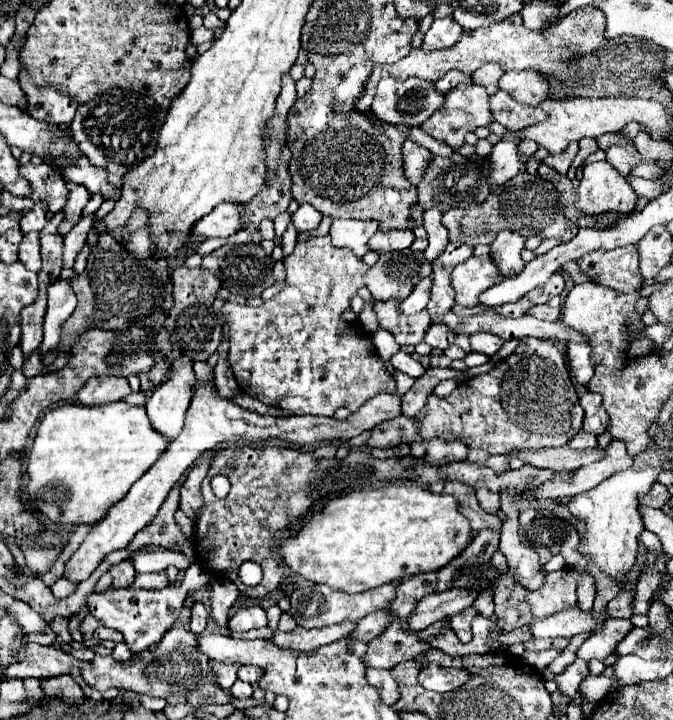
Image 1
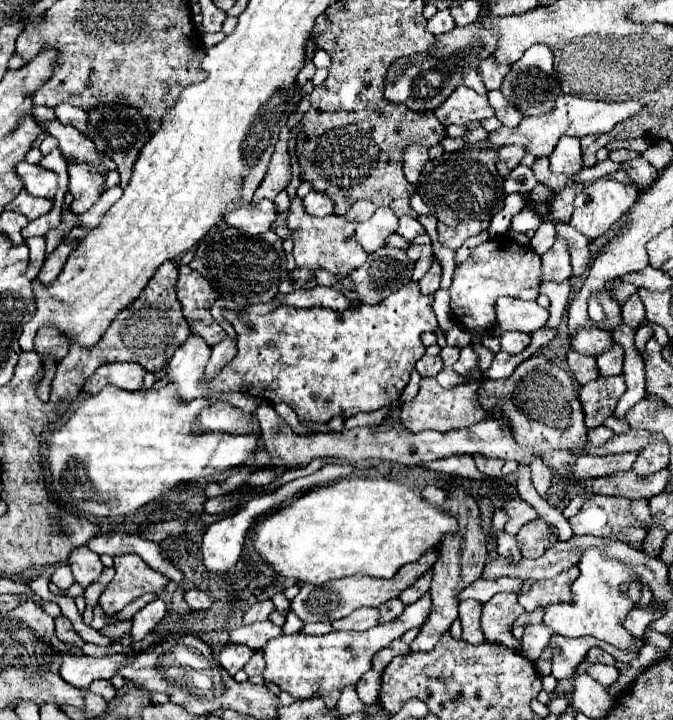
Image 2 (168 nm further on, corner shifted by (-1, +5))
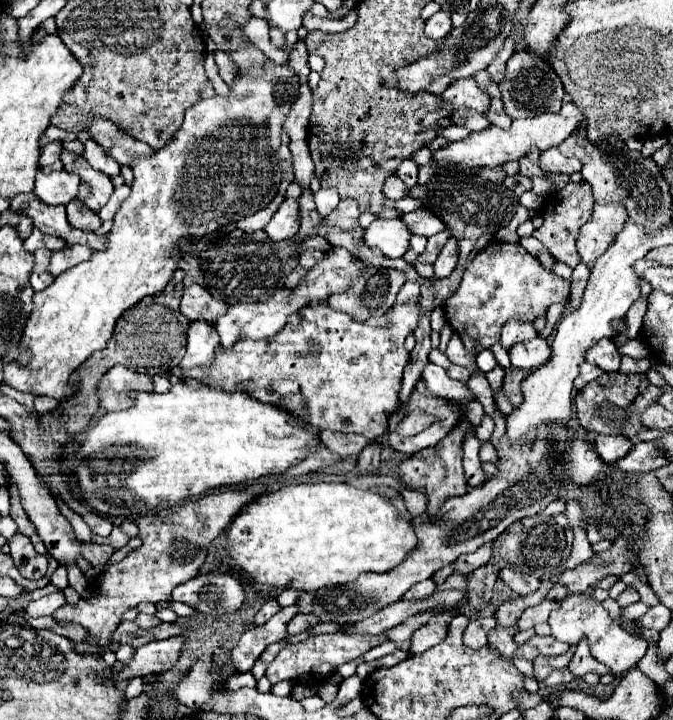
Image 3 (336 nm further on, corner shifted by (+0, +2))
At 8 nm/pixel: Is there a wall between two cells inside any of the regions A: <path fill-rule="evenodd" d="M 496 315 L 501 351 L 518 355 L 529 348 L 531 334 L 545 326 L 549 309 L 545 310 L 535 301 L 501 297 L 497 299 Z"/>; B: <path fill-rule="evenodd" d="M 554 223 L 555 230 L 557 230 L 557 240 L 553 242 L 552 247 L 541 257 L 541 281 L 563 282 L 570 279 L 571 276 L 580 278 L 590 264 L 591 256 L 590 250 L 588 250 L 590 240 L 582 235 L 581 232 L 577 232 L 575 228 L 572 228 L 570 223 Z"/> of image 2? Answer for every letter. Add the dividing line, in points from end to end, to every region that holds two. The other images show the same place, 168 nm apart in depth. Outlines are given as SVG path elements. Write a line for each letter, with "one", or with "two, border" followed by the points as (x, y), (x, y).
A: two, border (499, 332), (501, 330), (515, 330), (530, 334)
B: two, border (557, 237), (560, 236), (567, 245), (570, 256), (571, 275)

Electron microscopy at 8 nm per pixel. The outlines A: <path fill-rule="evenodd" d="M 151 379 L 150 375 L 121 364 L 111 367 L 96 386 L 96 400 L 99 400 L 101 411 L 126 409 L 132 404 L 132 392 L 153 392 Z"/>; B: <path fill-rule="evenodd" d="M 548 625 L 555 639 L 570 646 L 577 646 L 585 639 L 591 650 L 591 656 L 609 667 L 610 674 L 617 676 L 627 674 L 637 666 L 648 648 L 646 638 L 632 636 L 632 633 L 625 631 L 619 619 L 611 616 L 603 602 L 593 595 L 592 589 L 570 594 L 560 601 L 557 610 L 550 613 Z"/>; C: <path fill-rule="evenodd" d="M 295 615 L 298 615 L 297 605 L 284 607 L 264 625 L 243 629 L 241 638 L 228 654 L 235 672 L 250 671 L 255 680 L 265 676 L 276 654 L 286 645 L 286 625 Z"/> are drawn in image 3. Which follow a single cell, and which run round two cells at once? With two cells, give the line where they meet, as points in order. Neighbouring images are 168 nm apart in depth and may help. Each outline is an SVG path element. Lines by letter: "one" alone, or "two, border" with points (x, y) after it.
A: one
B: one
C: two, border (283, 640), (271, 643), (254, 661), (250, 671)

